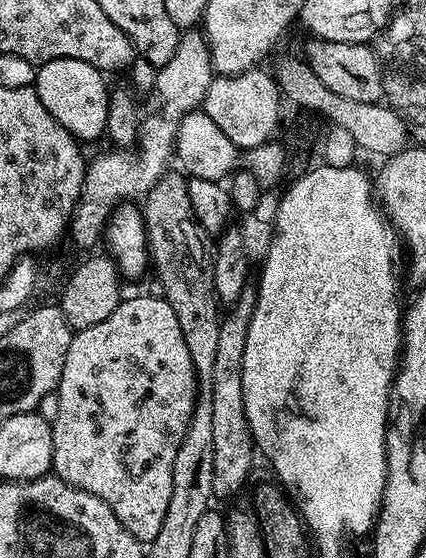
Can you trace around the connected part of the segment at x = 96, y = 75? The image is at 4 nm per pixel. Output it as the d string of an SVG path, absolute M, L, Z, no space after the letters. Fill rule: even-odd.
M53 59L37 68L38 76L32 80L40 101L52 117L79 141L94 139L106 129L106 115L110 112L110 92L103 72L79 59Z

